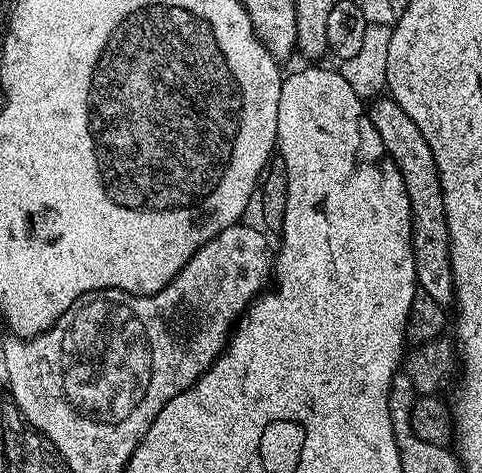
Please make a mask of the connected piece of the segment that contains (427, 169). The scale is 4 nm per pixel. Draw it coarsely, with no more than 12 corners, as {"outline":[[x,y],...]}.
{"outline":[[389,97],[368,118],[412,209],[421,291],[454,303],[450,234],[436,157]]}

